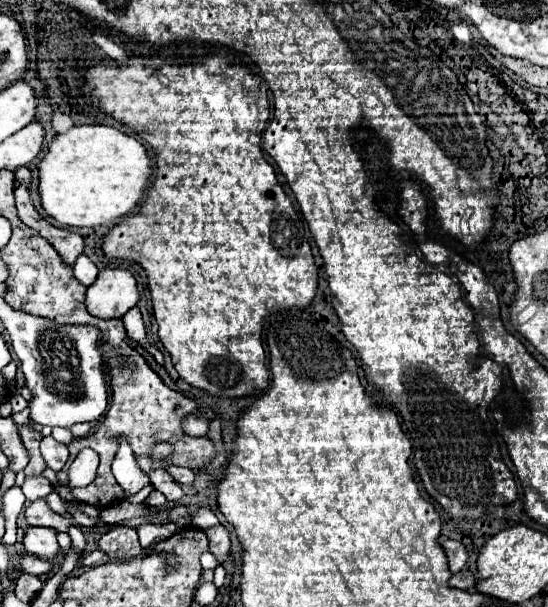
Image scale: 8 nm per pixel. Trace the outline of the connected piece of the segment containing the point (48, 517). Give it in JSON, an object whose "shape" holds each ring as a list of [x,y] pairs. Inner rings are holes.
{"shape":[[[43,498],[31,502],[25,508],[25,522],[29,526],[49,526],[49,528],[55,528],[57,532],[67,532],[69,526],[73,524],[73,520],[69,516],[59,516],[59,514],[51,512],[51,508],[47,506],[47,502]]]}

